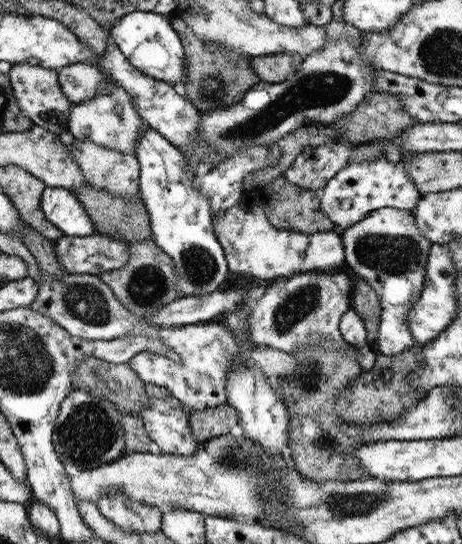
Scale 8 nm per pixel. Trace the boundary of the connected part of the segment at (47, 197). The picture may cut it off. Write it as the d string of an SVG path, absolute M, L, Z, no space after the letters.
M47 187L43 190L42 209L65 235L87 237L97 233L86 208L72 191Z

